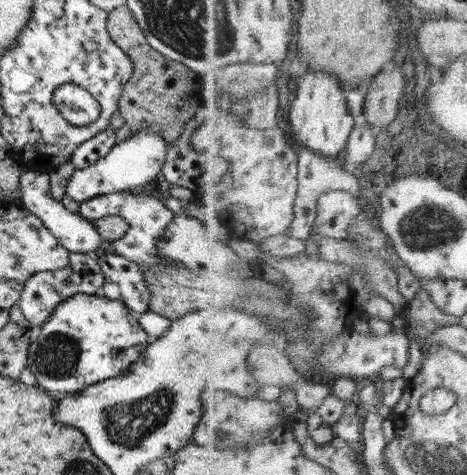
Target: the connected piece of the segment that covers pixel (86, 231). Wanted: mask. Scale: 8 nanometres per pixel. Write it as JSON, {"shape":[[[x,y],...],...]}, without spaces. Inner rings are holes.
{"shape":[[[23,169],[22,175],[19,177],[18,190],[20,192],[20,205],[35,214],[50,231],[50,234],[70,253],[80,253],[92,255],[103,241],[99,232],[96,232],[91,221],[87,221],[78,213],[70,212],[64,205],[53,199],[50,195],[49,175],[44,173],[36,173],[34,171]]]}

